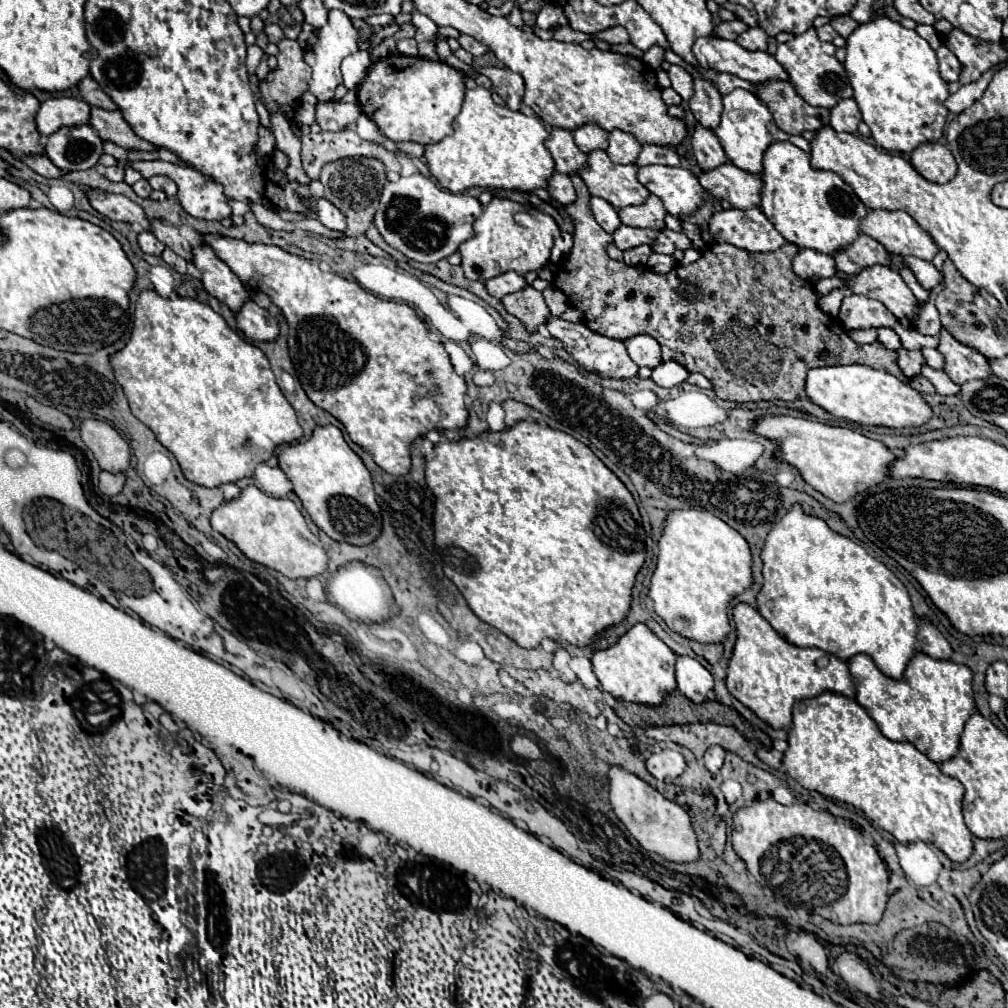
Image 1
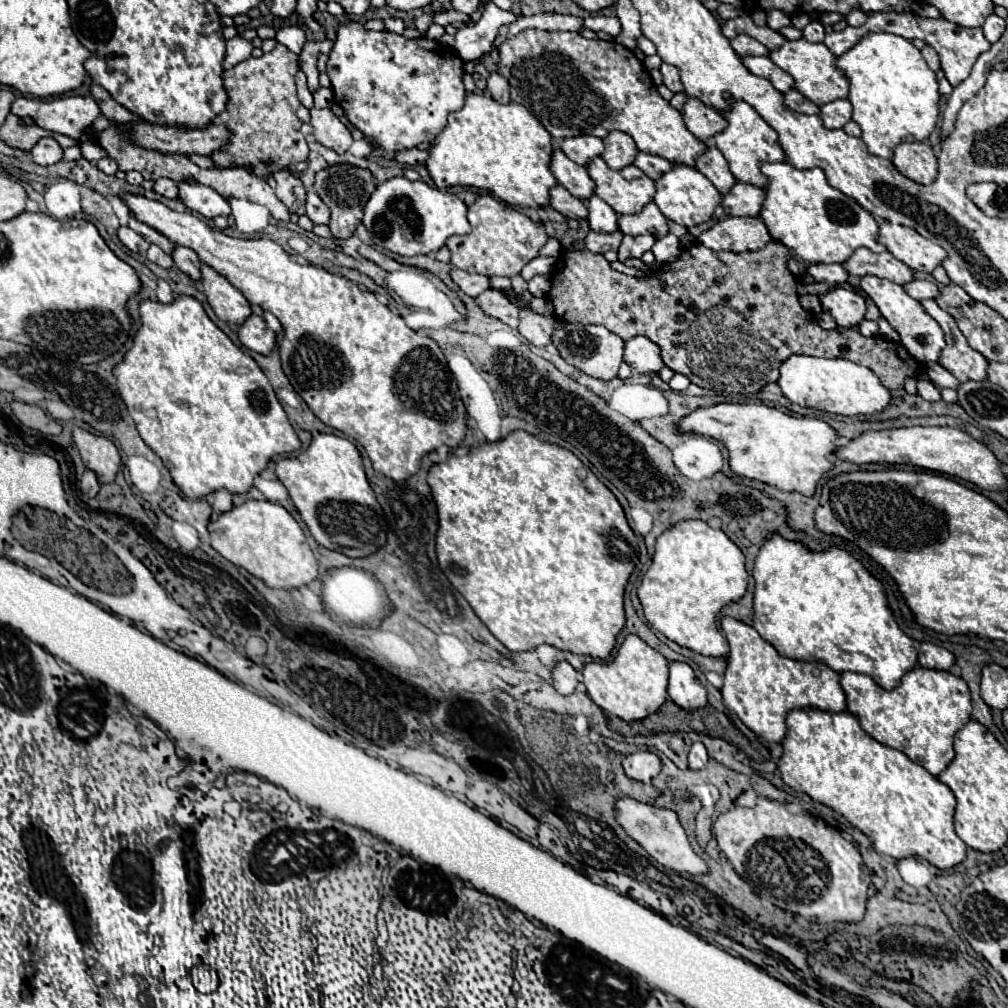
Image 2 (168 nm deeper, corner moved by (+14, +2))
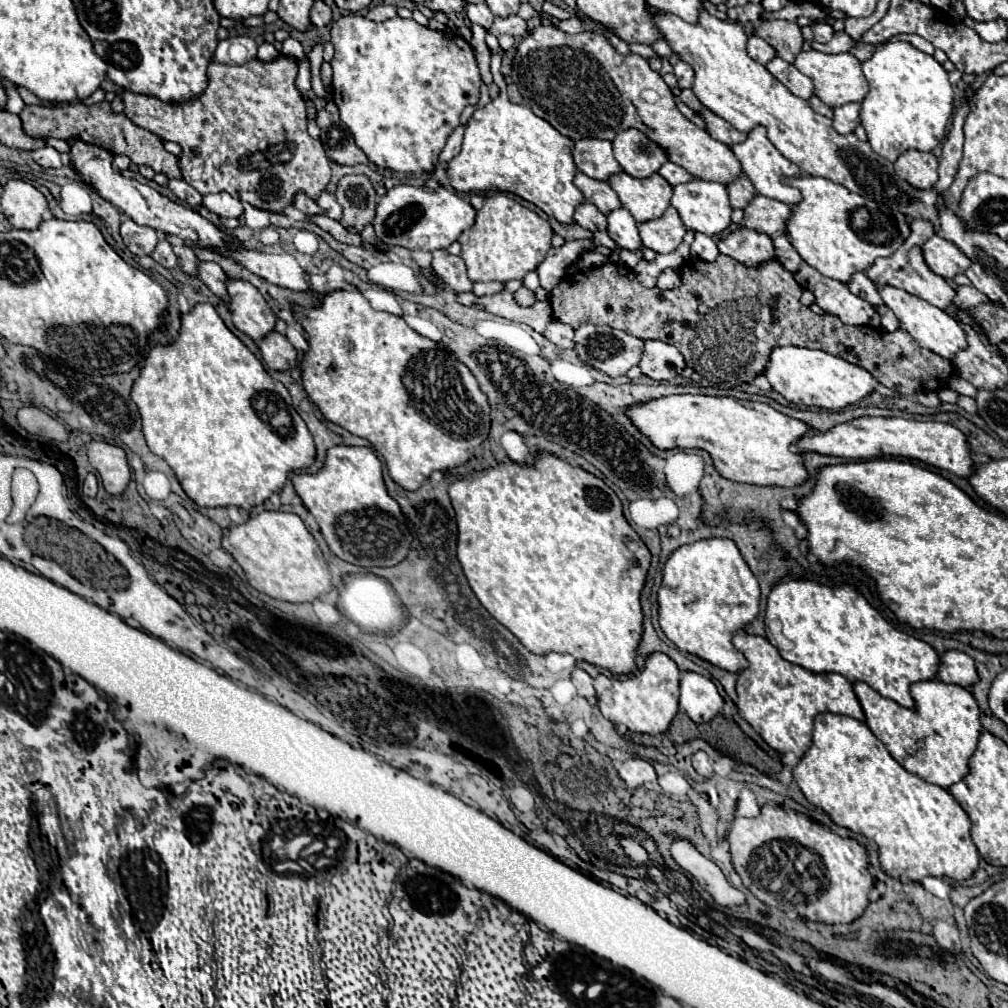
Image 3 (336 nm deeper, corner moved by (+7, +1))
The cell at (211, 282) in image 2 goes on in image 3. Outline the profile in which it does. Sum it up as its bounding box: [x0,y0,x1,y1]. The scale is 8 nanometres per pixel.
[227,279,275,341]

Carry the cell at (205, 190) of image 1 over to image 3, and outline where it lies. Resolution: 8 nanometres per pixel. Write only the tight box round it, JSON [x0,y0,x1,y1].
[203,193,243,217]

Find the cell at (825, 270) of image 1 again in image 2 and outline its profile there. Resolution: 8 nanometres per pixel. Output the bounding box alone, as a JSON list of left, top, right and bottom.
[808,264,848,284]

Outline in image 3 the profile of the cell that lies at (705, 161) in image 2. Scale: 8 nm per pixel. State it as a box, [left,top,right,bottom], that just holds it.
[727,175,755,209]

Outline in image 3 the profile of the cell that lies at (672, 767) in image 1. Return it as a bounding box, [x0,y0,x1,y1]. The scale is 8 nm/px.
[619,757,657,789]

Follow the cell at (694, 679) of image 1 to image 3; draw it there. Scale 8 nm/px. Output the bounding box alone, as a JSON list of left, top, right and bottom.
[679,671,723,723]

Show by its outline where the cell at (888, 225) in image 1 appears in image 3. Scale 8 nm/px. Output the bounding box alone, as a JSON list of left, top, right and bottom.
[923,235,969,279]

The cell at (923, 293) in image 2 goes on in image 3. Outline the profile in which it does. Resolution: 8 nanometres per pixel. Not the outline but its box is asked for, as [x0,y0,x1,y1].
[953,287,989,309]

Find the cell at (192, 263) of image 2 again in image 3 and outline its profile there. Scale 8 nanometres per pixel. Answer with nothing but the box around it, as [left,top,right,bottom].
[197,261,227,301]

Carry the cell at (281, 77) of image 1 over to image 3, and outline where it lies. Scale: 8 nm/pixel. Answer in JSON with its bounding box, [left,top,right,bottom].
[121,55,331,213]

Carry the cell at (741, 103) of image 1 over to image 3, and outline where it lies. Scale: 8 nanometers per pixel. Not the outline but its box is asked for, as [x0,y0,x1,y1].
[731,125,801,205]

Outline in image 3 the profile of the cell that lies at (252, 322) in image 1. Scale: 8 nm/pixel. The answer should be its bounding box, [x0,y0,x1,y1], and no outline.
[259,331,297,371]

